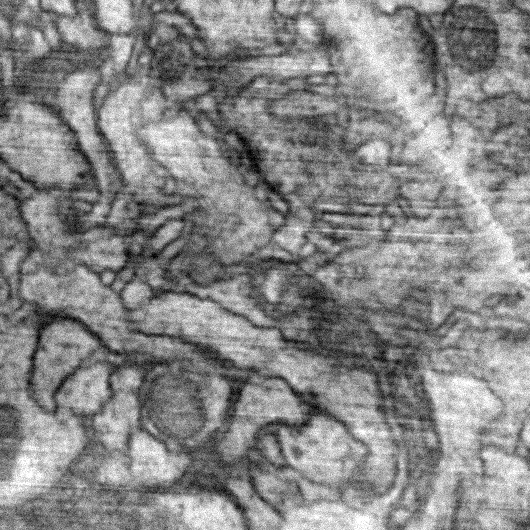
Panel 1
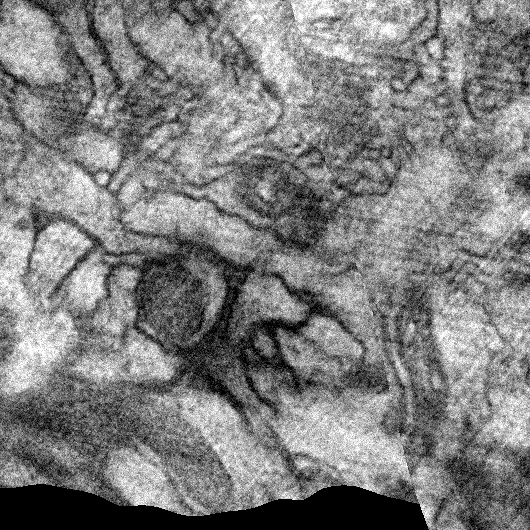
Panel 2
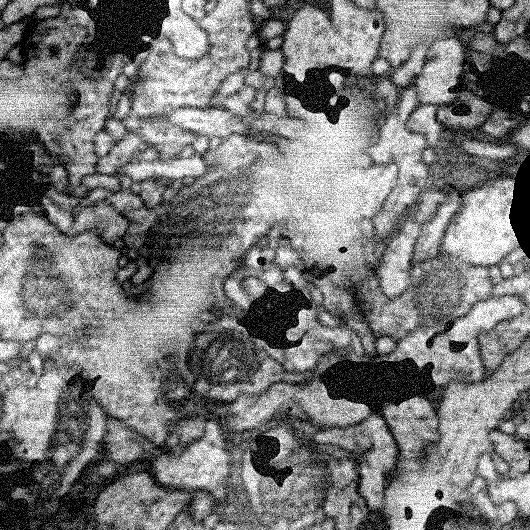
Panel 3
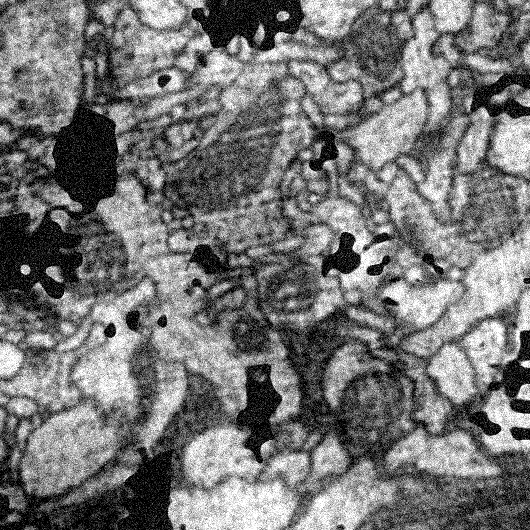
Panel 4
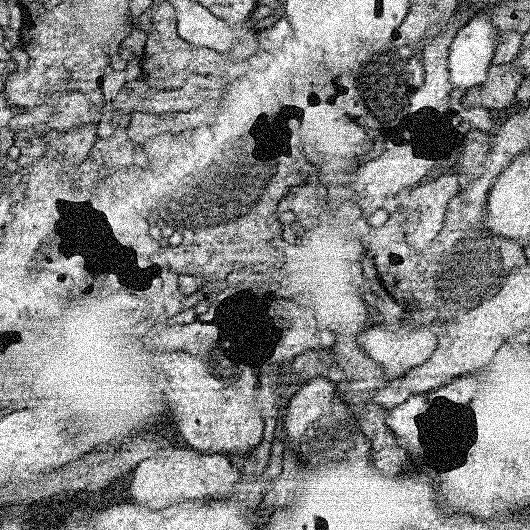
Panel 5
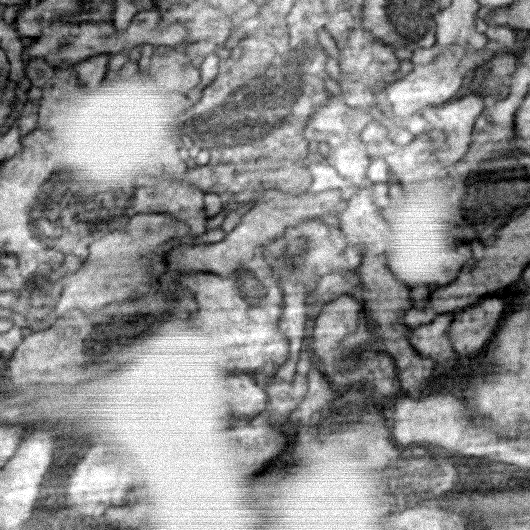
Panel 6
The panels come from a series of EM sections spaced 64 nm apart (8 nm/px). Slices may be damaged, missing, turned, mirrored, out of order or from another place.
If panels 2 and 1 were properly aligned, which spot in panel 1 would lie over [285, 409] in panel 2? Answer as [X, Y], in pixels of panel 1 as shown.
[287, 510]

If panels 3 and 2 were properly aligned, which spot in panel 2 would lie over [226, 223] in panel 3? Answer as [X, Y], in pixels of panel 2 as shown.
[289, 55]

